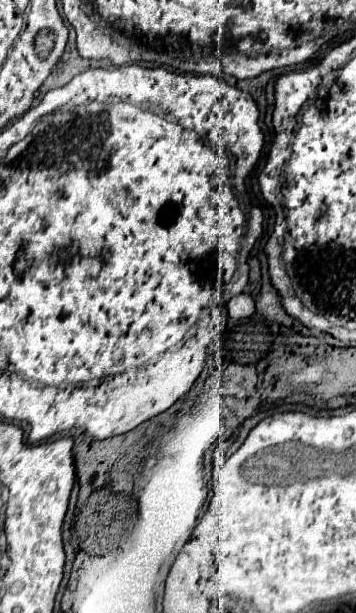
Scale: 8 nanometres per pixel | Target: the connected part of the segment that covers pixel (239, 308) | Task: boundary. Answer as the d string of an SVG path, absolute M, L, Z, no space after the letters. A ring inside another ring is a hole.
M237 294L225 304L225 308L227 308L227 316L233 320L249 318L255 312L255 300L249 294Z

